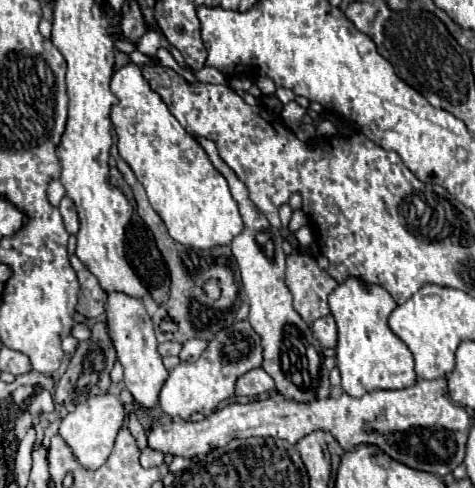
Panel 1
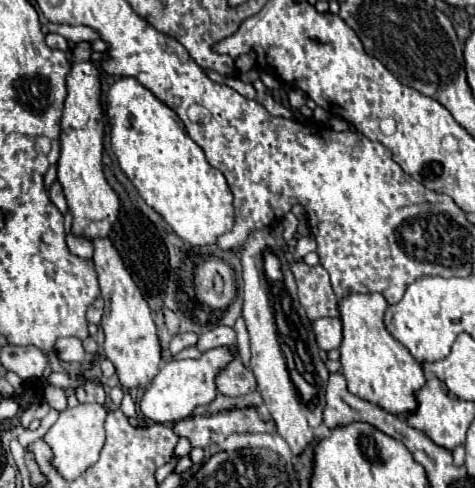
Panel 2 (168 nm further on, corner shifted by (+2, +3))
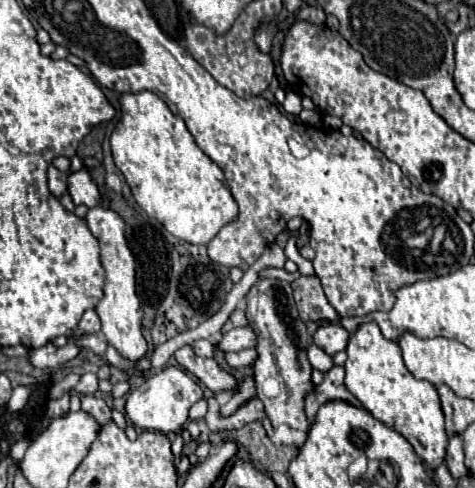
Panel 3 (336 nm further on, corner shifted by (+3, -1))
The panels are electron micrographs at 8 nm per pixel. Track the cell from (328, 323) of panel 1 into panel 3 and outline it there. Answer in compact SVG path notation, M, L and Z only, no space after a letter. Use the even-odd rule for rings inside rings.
M321 325L313 335L313 343L327 355L343 351L347 347L347 341L349 341L349 331L343 329L341 325Z

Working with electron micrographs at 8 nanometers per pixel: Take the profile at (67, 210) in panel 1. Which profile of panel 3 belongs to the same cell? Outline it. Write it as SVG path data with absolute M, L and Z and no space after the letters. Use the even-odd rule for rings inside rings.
M49 165L49 191L61 199L61 195L67 191L67 173L57 171L53 165Z

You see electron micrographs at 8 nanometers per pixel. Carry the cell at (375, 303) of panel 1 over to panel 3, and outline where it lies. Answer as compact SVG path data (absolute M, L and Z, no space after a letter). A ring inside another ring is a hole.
M367 321L351 333L345 361L345 385L375 419L401 433L431 469L443 463L447 435L435 385L419 381L409 373L399 345L395 341L387 341L375 321Z

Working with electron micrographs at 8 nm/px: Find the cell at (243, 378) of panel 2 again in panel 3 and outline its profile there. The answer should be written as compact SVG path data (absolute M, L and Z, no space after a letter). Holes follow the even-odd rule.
M189 345L177 349L175 359L183 369L187 369L191 375L195 375L213 393L233 391L237 387L237 379L229 371L221 369L215 359L197 357Z

